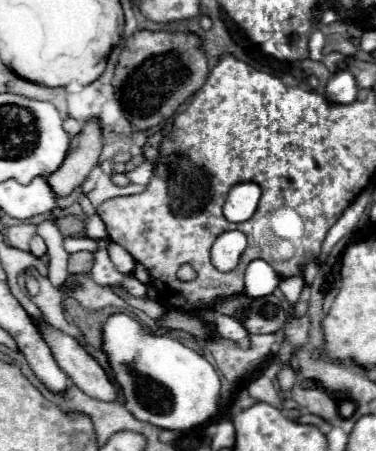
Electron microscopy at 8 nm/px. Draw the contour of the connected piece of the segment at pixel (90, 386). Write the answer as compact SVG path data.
M30 317L30 321L34 323L36 331L38 331L40 337L44 339L44 343L50 347L50 351L52 351L58 367L72 379L72 383L74 383L78 389L82 389L86 395L90 395L90 397L94 397L94 399L100 399L100 401L114 401L114 399L116 399L116 393L118 393L118 391L116 391L116 385L108 379L108 375L104 373L104 369L84 351L84 347L82 347L74 337L70 337L70 335L66 335L66 333L60 333L60 331L54 329L50 323L38 321L36 317Z

